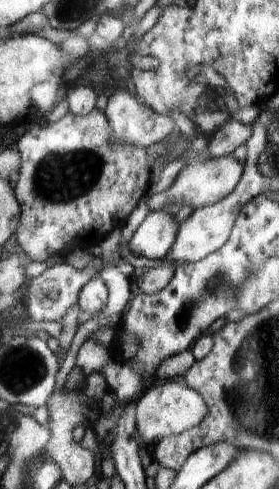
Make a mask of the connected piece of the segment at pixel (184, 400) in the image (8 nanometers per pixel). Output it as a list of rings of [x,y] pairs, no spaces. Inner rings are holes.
[[[182,379],[156,381],[134,404],[137,432],[146,447],[201,424],[209,413],[209,407],[201,394],[187,386]]]

